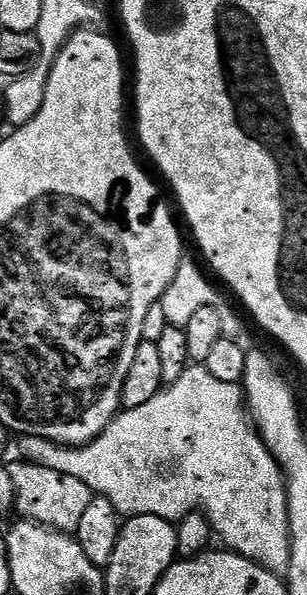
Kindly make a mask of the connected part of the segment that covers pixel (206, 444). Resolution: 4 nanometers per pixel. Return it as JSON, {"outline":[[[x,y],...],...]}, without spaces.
{"outline":[[[201,364],[188,365],[185,372],[177,381],[164,385],[163,389],[153,396],[153,400],[148,400],[146,404],[141,404],[141,408],[123,410],[115,415],[114,420],[100,432],[92,442],[86,442],[84,446],[58,446],[55,442],[50,442],[44,438],[24,438],[20,437],[18,457],[24,462],[38,467],[49,468],[50,471],[61,472],[62,475],[73,476],[76,480],[88,486],[92,495],[100,498],[107,498],[116,512],[121,516],[133,518],[137,516],[159,516],[174,524],[178,524],[185,516],[193,513],[201,513],[206,516],[211,525],[214,537],[219,538],[224,547],[233,554],[240,554],[245,560],[265,568],[270,574],[280,576],[286,575],[291,568],[291,525],[289,524],[289,504],[287,503],[287,479],[279,462],[271,454],[271,449],[263,442],[262,436],[255,428],[255,423],[247,409],[245,395],[242,385],[228,384],[222,380],[216,380]]]}

